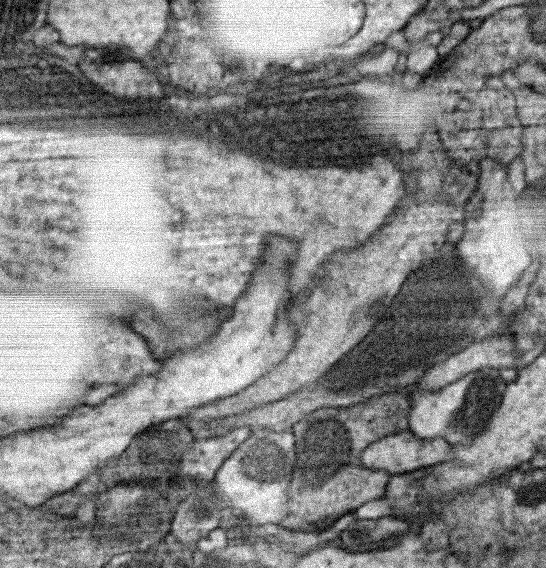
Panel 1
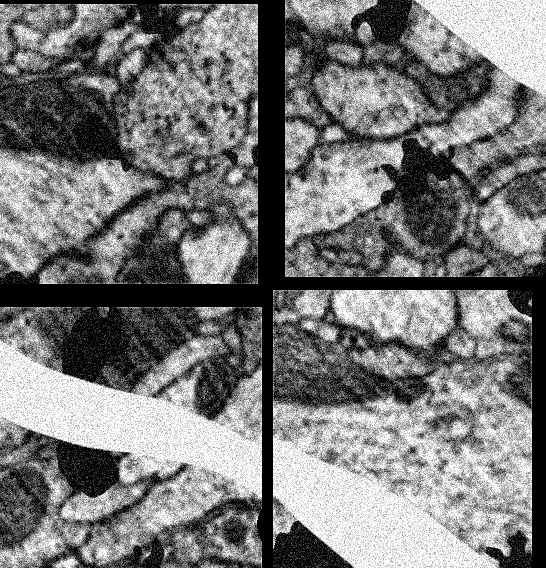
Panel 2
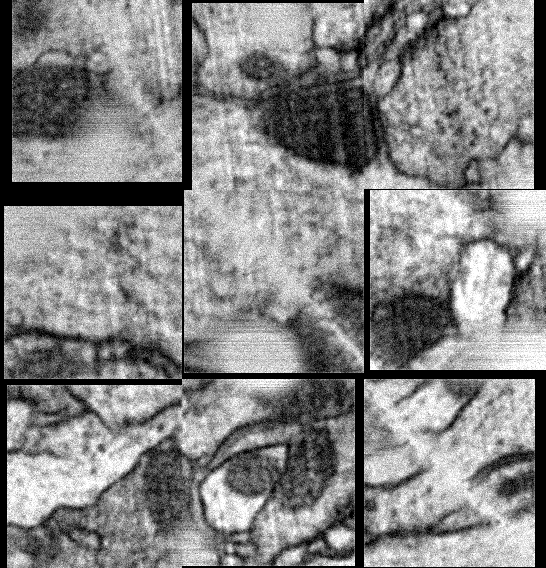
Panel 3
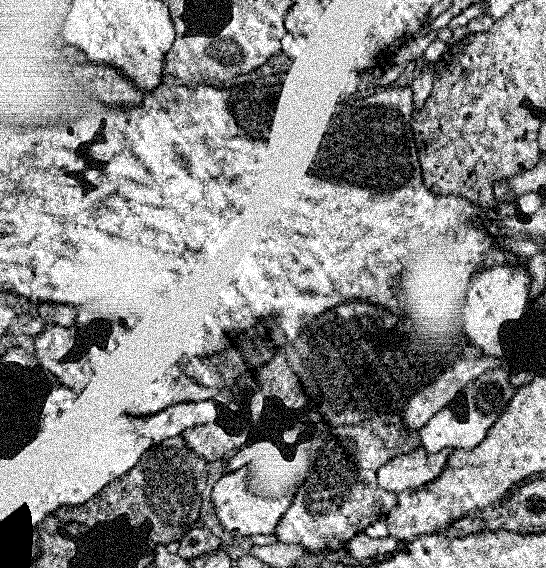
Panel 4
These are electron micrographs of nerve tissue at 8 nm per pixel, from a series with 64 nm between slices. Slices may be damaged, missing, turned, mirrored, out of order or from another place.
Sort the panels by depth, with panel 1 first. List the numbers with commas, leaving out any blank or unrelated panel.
1, 2, 4, 3

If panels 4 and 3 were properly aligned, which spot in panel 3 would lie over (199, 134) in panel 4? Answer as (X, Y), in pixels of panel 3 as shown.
(215, 138)

